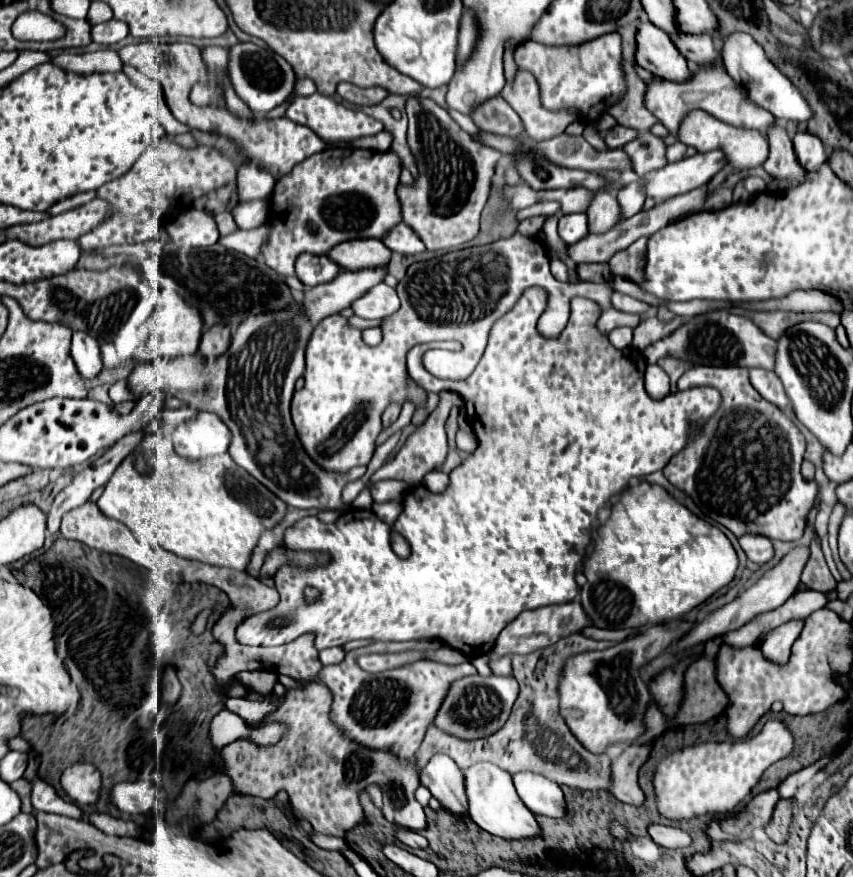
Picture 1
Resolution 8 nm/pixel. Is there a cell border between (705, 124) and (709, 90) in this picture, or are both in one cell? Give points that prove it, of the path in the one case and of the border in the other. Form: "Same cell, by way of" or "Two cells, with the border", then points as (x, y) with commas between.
Two cells, with the border (679, 139), (681, 123), (690, 112), (697, 109), (715, 115), (718, 120), (722, 120), (726, 124), (731, 124), (738, 128), (758, 130)

